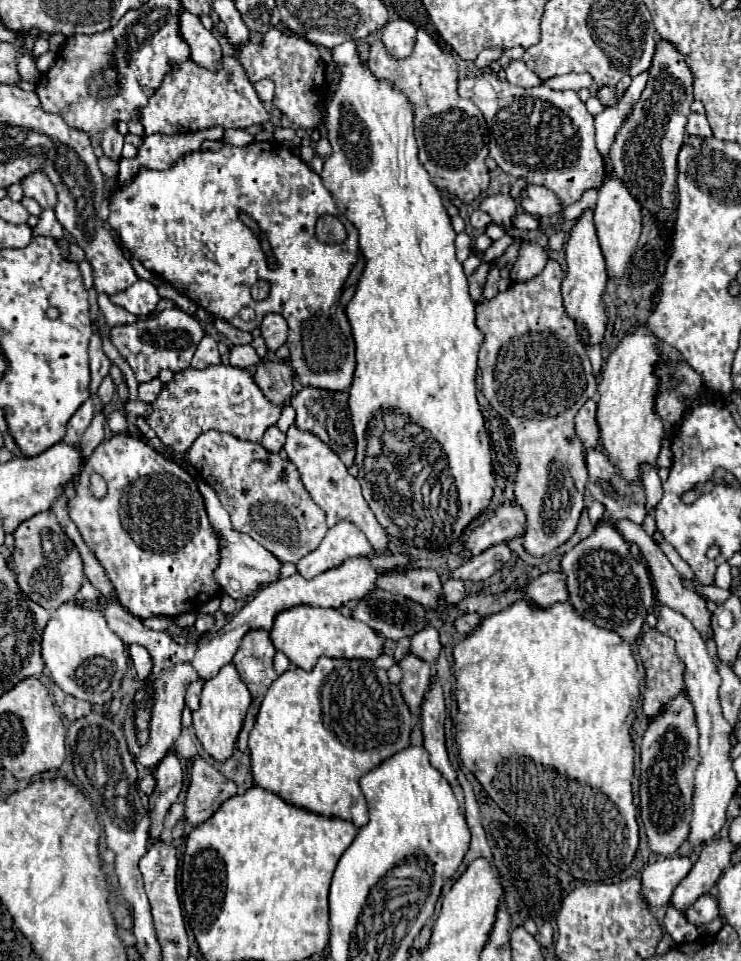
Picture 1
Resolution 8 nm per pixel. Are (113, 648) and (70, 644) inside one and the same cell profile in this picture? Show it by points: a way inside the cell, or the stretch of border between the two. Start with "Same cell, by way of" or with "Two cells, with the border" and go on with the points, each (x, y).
Same cell, by way of (92, 644)

